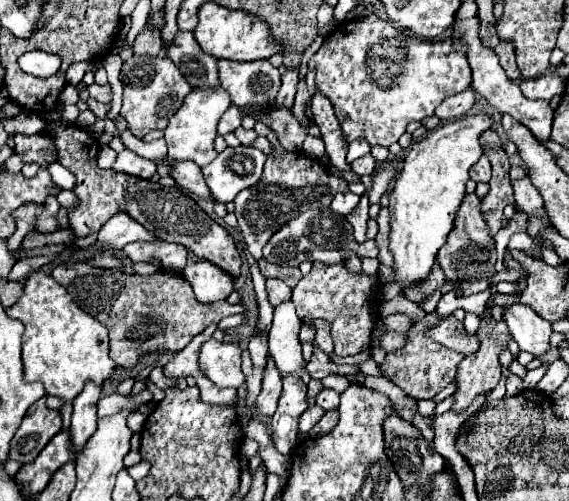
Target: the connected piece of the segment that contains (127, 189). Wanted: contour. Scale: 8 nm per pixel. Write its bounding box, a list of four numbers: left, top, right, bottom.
[44,119,240,275]

